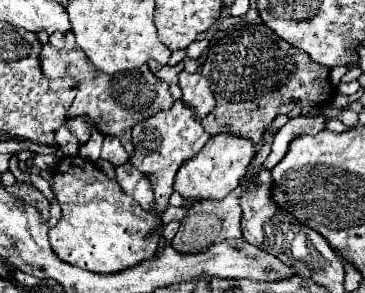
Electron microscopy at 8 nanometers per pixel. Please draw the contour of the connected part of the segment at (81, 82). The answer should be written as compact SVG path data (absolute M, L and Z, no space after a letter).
M72 32L64 34L64 42L66 44L64 44L62 50L54 50L54 46L44 46L42 48L40 68L42 68L44 76L48 76L48 78L64 78L64 76L76 78L78 94L76 94L72 106L68 108L68 118L70 116L82 116L82 114L90 116L96 122L96 128L102 134L112 134L112 136L120 138L126 152L132 152L132 142L130 142L132 126L136 122L142 122L144 118L152 116L156 110L172 106L174 98L168 90L168 84L160 82L148 70L146 64L136 68L136 70L118 72L116 76L108 76L104 72L98 72L96 66L92 66L90 58L76 46L76 40L74 40Z

